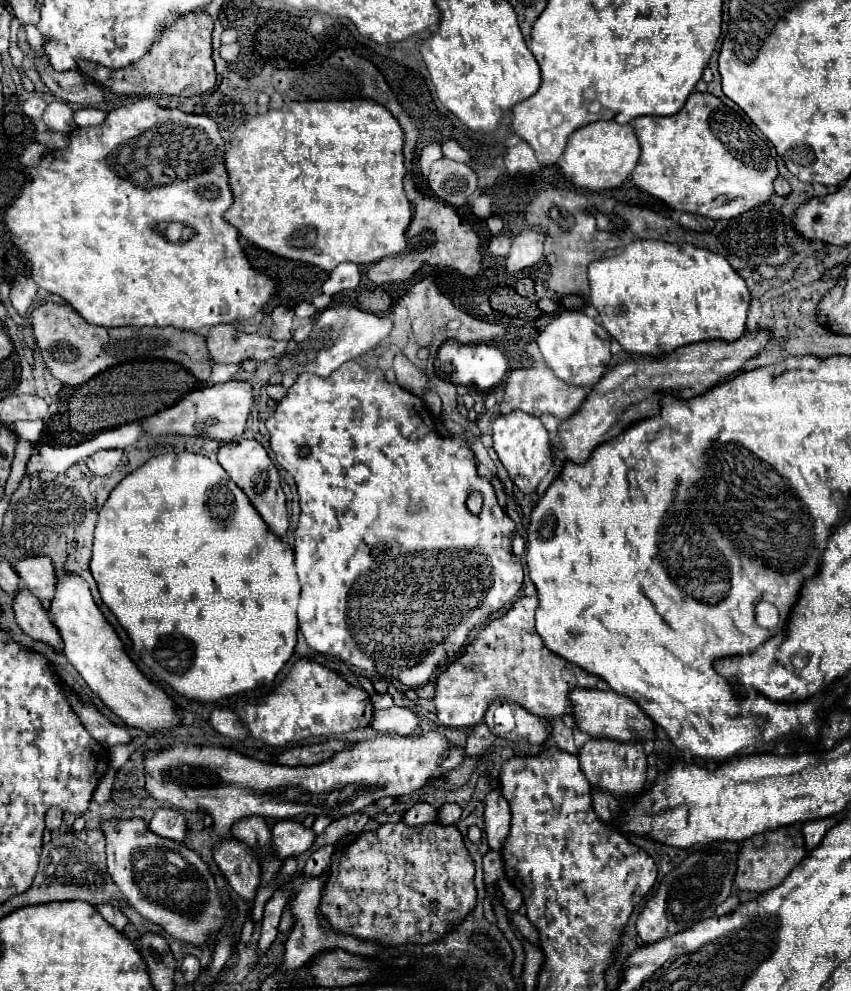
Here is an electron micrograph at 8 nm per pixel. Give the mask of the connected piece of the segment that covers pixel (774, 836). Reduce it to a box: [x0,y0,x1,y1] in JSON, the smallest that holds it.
[733,825,807,893]

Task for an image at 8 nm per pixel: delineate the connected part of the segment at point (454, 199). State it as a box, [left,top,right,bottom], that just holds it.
[429,157,477,205]

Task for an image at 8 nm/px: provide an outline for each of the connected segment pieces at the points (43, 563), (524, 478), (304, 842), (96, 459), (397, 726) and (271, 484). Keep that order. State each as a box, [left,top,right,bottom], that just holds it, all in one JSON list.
[[13,557,55,599],[493,411,553,495],[271,819,315,859],[87,449,123,475],[371,707,417,735],[219,439,289,537]]

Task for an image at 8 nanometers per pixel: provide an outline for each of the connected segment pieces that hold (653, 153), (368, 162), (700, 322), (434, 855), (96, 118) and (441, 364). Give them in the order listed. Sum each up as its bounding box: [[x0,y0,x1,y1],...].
[[631,91,777,221],[225,99,413,271],[589,239,751,355],[321,822,477,947],[75,107,105,127],[435,341,505,391]]

